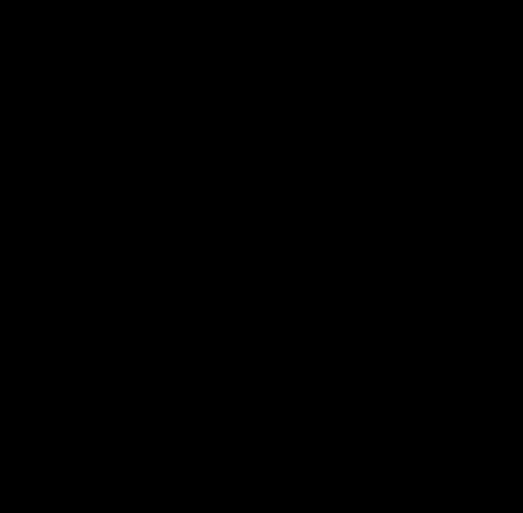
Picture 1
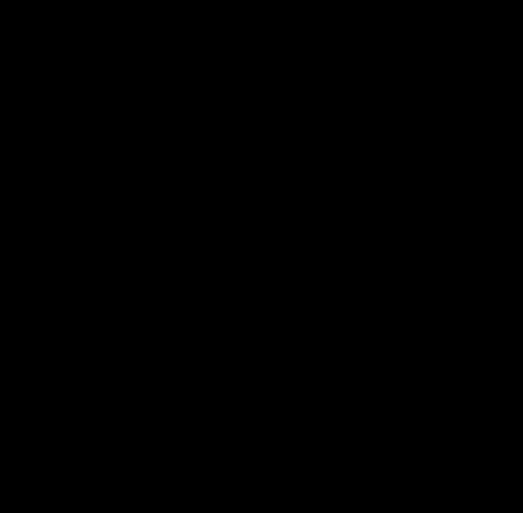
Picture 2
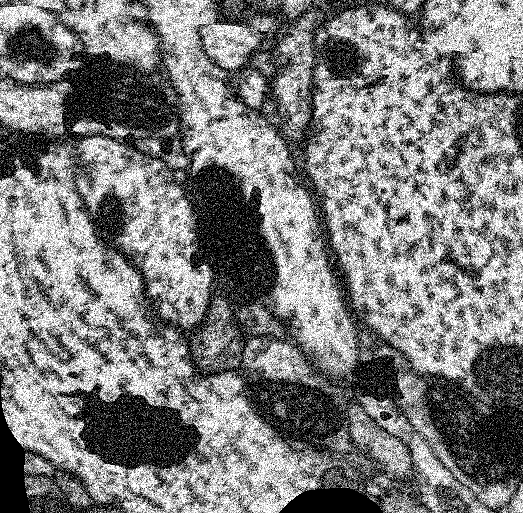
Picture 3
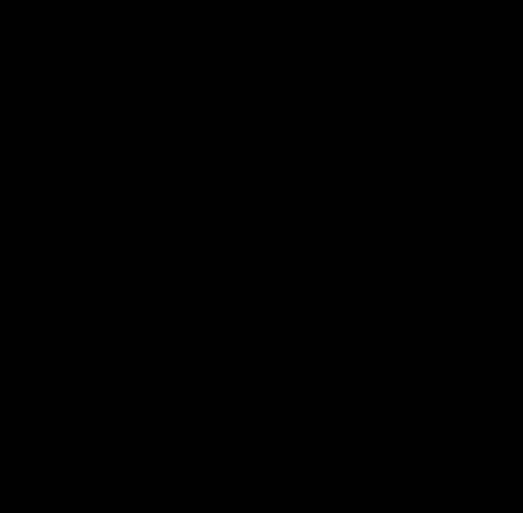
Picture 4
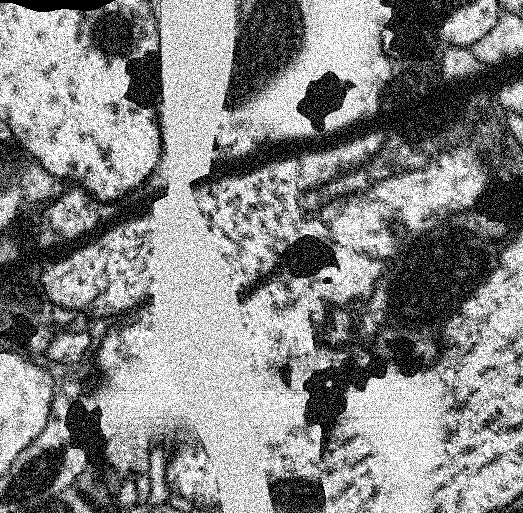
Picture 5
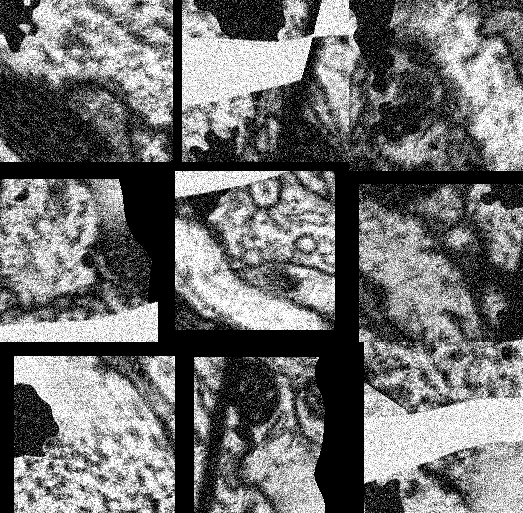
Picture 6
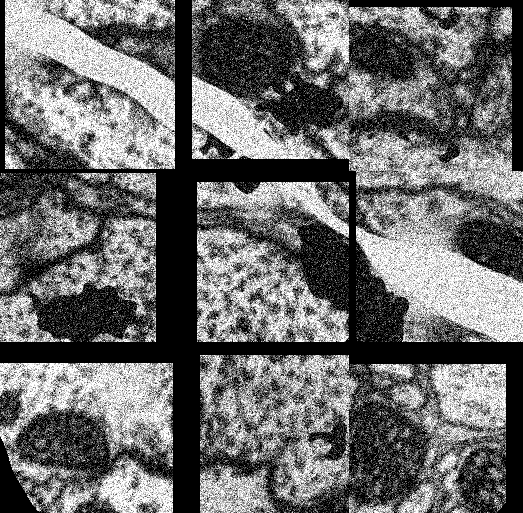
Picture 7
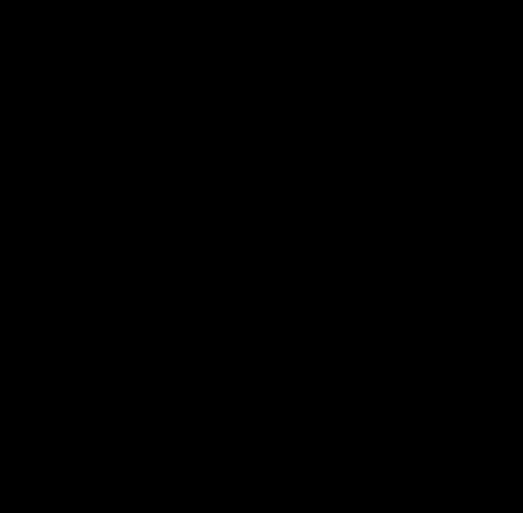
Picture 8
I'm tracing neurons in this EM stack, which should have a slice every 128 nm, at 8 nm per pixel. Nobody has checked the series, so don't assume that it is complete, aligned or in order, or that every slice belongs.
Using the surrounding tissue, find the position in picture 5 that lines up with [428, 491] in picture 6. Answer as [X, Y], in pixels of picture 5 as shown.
[113, 175]

